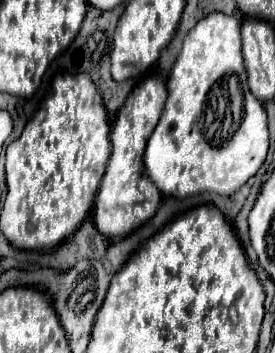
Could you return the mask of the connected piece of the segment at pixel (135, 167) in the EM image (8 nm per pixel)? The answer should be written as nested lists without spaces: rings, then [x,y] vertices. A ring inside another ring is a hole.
[[[149,76],[133,88],[125,106],[117,114],[117,120],[111,132],[113,152],[107,164],[107,172],[101,180],[99,194],[95,198],[95,216],[93,216],[97,230],[111,240],[129,236],[135,228],[151,220],[159,208],[161,192],[147,176],[147,170],[143,164],[143,152],[151,132],[155,130],[155,124],[159,122],[165,100],[167,100],[165,82],[157,76]]]

